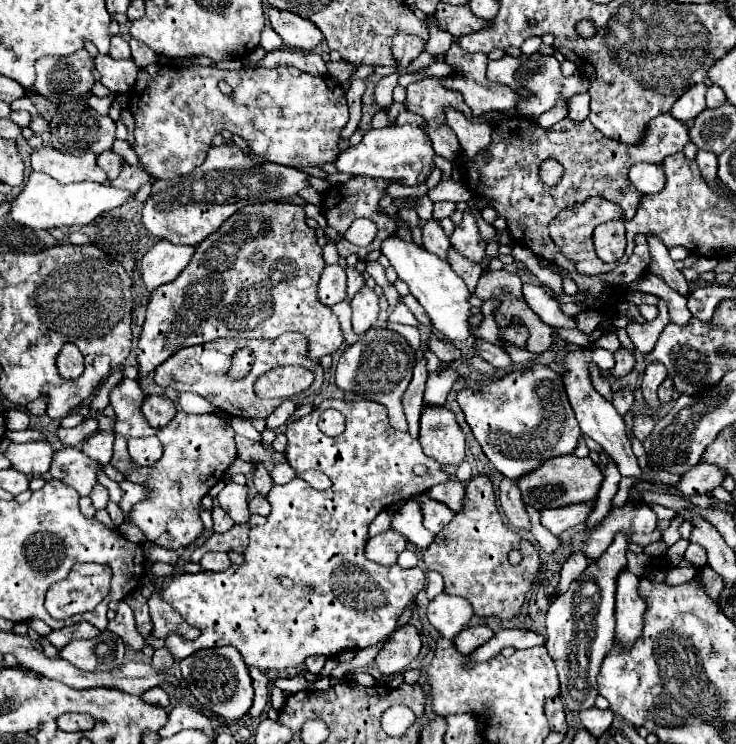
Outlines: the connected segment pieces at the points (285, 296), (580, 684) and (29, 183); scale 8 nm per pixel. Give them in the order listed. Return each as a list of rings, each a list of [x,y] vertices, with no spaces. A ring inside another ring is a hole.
[[[252,203],[252,205],[246,205],[242,207],[240,211],[236,211],[236,215],[232,215],[232,219],[226,219],[220,227],[220,231],[212,233],[208,239],[204,239],[204,243],[200,243],[190,259],[190,263],[184,267],[184,271],[168,285],[160,285],[156,293],[150,295],[150,301],[148,301],[148,311],[146,311],[146,321],[142,325],[142,331],[140,331],[140,339],[138,339],[138,347],[136,347],[136,357],[138,357],[138,365],[140,365],[140,371],[142,375],[148,375],[152,373],[158,365],[162,365],[170,355],[174,355],[178,349],[184,349],[184,347],[192,347],[192,345],[200,345],[200,343],[208,343],[208,341],[214,341],[214,339],[220,339],[220,337],[244,337],[244,339],[276,339],[280,337],[282,333],[288,333],[288,331],[294,331],[294,333],[302,333],[308,341],[308,357],[312,357],[314,363],[318,363],[324,355],[334,355],[340,345],[342,345],[342,331],[340,331],[340,325],[338,325],[338,317],[332,313],[330,307],[318,303],[318,297],[316,297],[316,289],[318,289],[318,279],[320,279],[320,273],[324,269],[324,259],[322,259],[322,249],[320,245],[316,243],[316,233],[314,229],[310,229],[306,225],[306,217],[304,217],[304,211],[300,205],[294,205],[294,203]]]
[[[630,537],[616,539],[600,559],[594,559],[588,569],[570,583],[566,593],[560,593],[546,613],[548,639],[546,649],[550,657],[556,661],[558,679],[560,679],[560,697],[564,705],[572,711],[594,707],[594,699],[598,697],[596,677],[600,673],[604,657],[610,653],[614,645],[614,593],[616,593],[616,577],[626,569],[626,551]]]
[[[32,171],[24,183],[20,195],[10,199],[10,215],[16,223],[26,225],[30,229],[54,229],[54,227],[70,227],[70,225],[88,225],[100,213],[120,207],[128,199],[128,193],[122,189],[114,189],[104,183],[70,183],[60,185],[56,179],[50,179],[44,173]]]

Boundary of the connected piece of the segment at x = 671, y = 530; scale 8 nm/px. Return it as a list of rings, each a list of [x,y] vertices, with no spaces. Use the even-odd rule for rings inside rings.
[[[674,517],[674,521],[672,521],[672,525],[664,531],[664,535],[662,535],[662,541],[666,543],[666,547],[672,547],[678,539],[680,539],[680,533],[678,533],[678,525],[682,523],[682,517]]]

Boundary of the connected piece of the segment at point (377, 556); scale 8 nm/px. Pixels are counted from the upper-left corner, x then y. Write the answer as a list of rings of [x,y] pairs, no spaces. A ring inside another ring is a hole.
[[[386,531],[368,539],[366,543],[366,557],[380,565],[394,565],[398,555],[406,549],[406,539],[396,531]]]

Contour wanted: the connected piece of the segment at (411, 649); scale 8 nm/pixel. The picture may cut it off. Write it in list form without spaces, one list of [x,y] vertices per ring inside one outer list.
[[[402,625],[398,627],[382,645],[382,649],[376,655],[376,667],[382,675],[394,675],[400,671],[406,671],[410,661],[420,653],[422,641],[420,633],[414,625]]]

